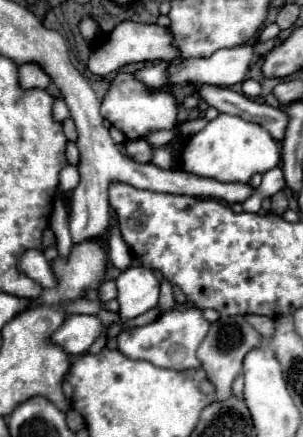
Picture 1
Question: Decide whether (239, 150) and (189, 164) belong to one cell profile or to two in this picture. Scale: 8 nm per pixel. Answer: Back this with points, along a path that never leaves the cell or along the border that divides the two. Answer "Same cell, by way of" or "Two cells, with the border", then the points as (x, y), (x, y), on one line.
Same cell, by way of (216, 164)

